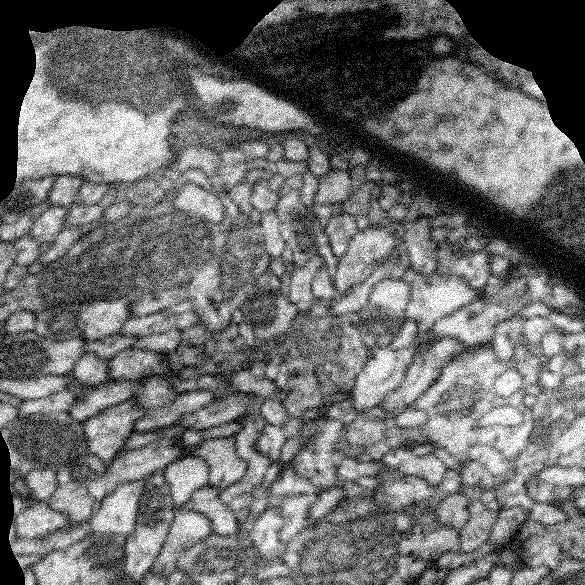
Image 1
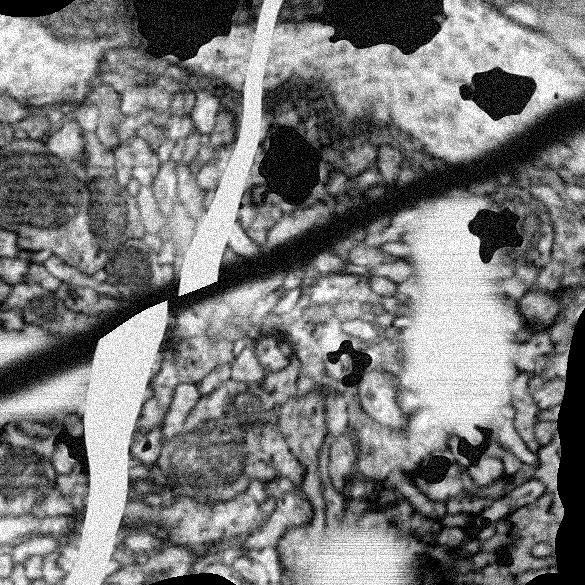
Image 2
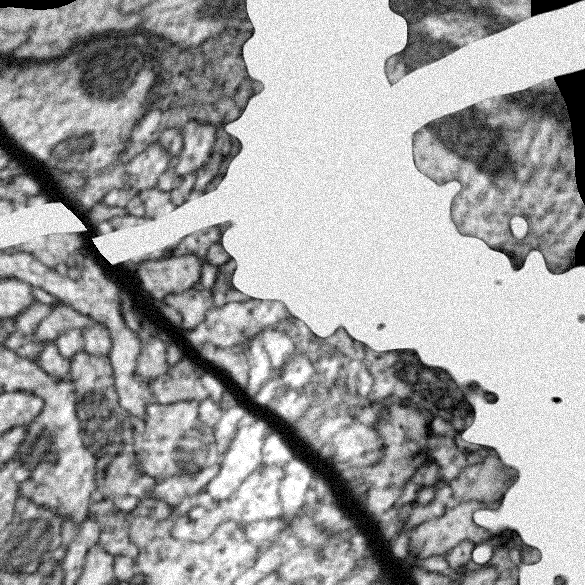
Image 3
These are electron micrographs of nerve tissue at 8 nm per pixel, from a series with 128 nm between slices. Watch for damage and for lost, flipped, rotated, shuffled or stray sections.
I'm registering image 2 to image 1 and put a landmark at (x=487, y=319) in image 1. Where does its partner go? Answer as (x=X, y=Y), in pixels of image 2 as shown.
(x=365, y=255)

